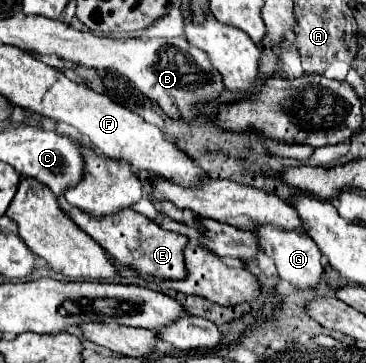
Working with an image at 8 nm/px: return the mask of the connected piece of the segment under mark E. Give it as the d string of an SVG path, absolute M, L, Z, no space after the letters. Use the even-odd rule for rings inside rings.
M59 196L59 202L61 208L79 224L79 228L83 228L97 244L101 244L121 266L127 266L141 276L155 276L161 280L183 280L187 276L183 250L189 240L185 240L185 236L177 236L177 232L165 232L159 224L131 208L125 208L115 216L91 218L79 208L67 204L63 196Z

